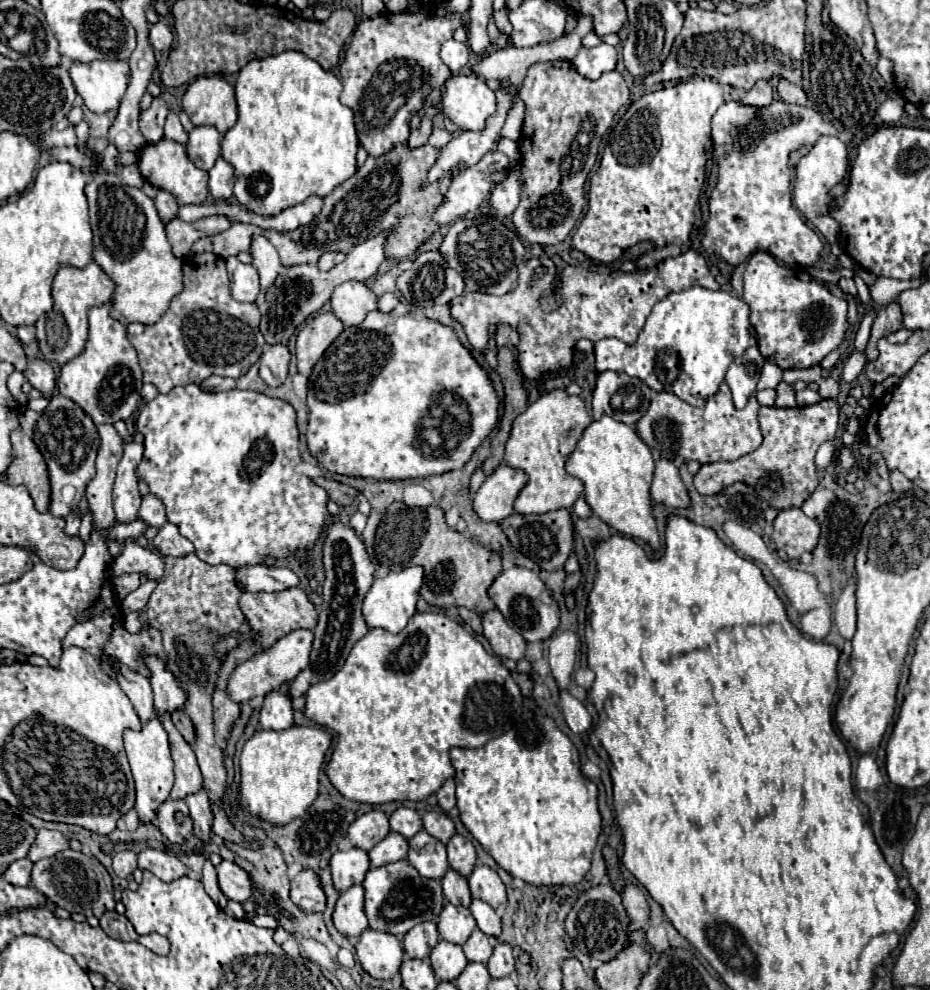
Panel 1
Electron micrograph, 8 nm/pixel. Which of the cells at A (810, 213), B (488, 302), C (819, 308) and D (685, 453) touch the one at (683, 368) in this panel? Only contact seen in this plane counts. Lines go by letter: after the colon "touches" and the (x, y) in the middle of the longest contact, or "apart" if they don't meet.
A: apart
B: touches (651, 310)
C: touches (749, 320)
D: touches (687, 401)

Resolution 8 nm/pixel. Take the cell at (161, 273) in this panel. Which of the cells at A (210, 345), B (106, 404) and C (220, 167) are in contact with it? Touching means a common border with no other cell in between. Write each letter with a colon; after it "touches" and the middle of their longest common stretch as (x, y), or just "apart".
A: touches (169, 304)
B: touches (114, 317)
C: apart

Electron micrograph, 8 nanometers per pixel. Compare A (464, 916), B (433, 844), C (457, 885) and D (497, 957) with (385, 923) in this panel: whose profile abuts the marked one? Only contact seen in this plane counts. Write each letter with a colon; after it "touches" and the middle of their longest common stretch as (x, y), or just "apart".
A: touches (440, 911)
B: touches (419, 872)
C: touches (443, 891)
D: apart

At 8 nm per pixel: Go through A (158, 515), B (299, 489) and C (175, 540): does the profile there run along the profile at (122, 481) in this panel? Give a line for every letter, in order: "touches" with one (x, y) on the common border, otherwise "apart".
A: touches (139, 507)
B: touches (140, 461)
C: apart

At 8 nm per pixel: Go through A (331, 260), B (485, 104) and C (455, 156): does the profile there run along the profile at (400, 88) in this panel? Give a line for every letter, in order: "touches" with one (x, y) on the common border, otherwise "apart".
A: apart
B: touches (447, 80)
C: apart

